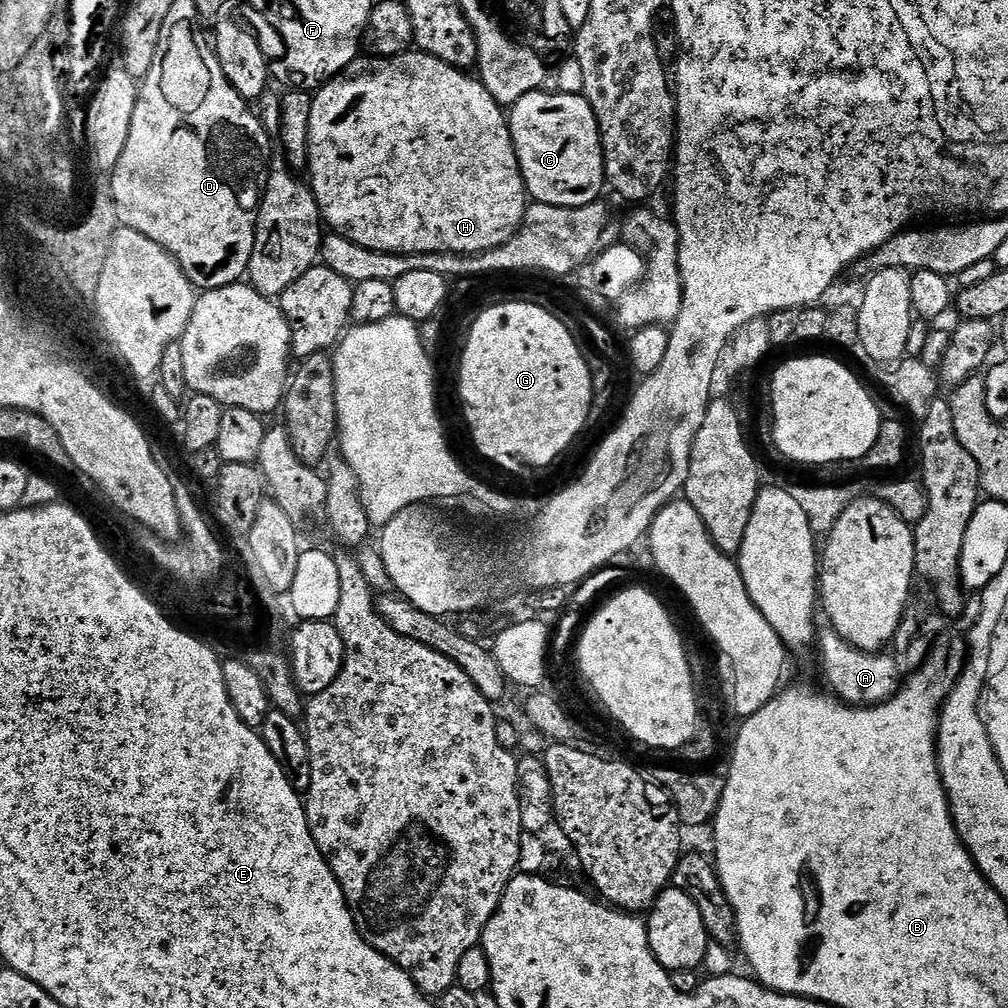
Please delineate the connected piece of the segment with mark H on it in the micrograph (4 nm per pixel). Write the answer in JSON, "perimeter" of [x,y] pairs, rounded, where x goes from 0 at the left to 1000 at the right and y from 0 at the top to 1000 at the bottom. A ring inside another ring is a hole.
{"perimeter":[[[406,50],[384,58],[354,59],[335,75],[330,75],[311,94],[312,109],[308,109],[308,149],[305,174],[310,174],[308,186],[313,193],[320,221],[331,228],[332,233],[347,236],[355,244],[363,244],[376,250],[459,250],[475,252],[485,250],[502,241],[520,219],[520,211],[526,201],[520,186],[520,175],[508,144],[508,131],[504,128],[504,115],[497,103],[481,89],[471,74],[447,67],[442,62],[424,52]]]}

